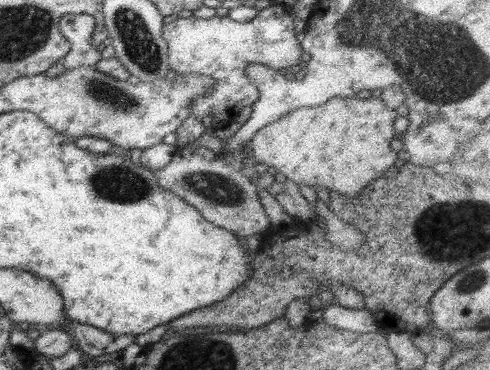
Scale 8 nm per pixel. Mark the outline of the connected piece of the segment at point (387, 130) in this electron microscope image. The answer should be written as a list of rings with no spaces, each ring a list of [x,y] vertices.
[[[330,98],[322,106],[302,107],[291,110],[280,120],[268,124],[254,134],[250,147],[253,159],[260,165],[270,167],[273,172],[282,173],[286,179],[297,185],[309,187],[326,187],[329,191],[345,194],[349,198],[356,198],[368,183],[381,178],[394,165],[398,158],[398,135],[394,131],[393,122],[398,118],[396,109],[382,104],[383,100],[344,100],[344,98]]]

